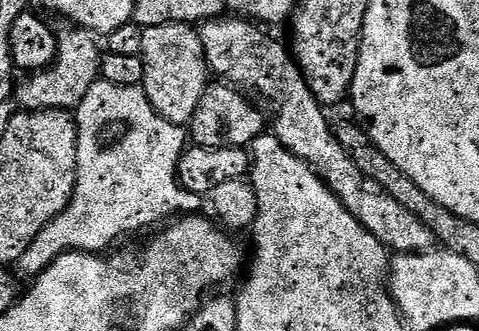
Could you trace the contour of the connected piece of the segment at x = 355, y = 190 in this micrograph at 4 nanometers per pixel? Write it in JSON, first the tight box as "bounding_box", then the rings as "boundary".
{"bounding_box":[200,18,436,253],"boundary":[[[215,18],[207,20],[200,28],[209,71],[213,75],[215,72],[218,75],[215,77],[221,78],[239,89],[249,90],[251,93],[259,92],[274,107],[274,116],[272,112],[273,135],[277,136],[278,140],[294,156],[298,156],[306,164],[314,168],[316,172],[320,173],[326,183],[341,196],[343,204],[361,220],[362,224],[381,244],[386,245],[391,253],[431,251],[436,244],[432,230],[416,214],[412,214],[412,210],[408,210],[396,198],[392,198],[392,194],[388,194],[388,190],[384,190],[384,186],[365,179],[356,166],[356,162],[344,150],[344,146],[338,141],[335,129],[333,127],[330,129],[330,120],[326,117],[327,109],[319,104],[318,99],[312,94],[312,90],[304,78],[302,69],[298,67],[298,62],[294,59],[291,49],[287,45],[285,48],[280,41],[273,40],[268,33],[261,32],[261,30],[266,30],[259,27],[257,23],[254,23],[254,25],[249,24],[246,20],[226,19]]]}

